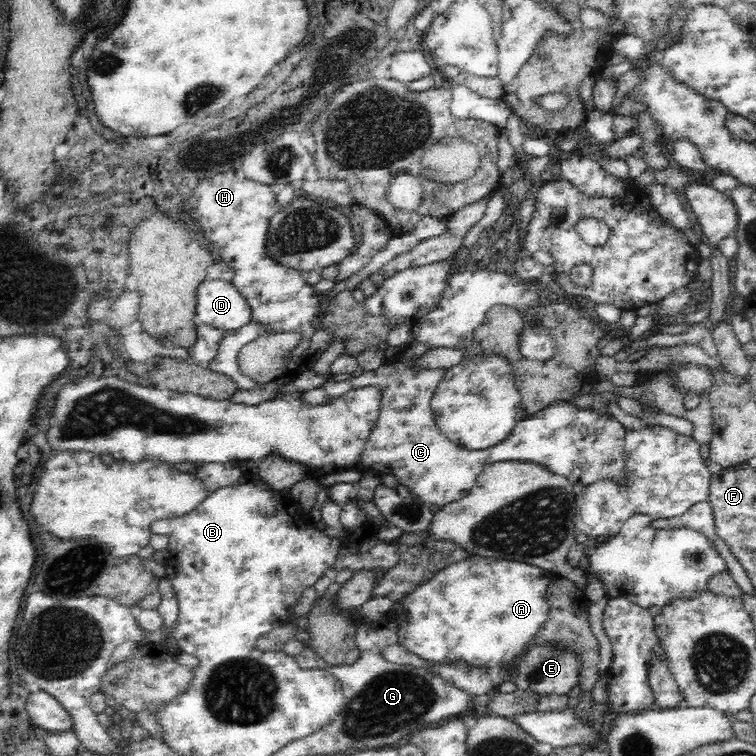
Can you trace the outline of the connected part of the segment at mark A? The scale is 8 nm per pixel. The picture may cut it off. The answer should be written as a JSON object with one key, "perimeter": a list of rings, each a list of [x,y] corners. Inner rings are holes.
{"perimeter":[[[478,555],[450,564],[404,598],[406,618],[398,619],[398,644],[429,662],[464,660],[473,665],[506,670],[514,657],[526,652],[528,644],[546,622],[549,615],[546,592],[548,584],[556,578],[557,573],[531,564],[490,560]]]}

